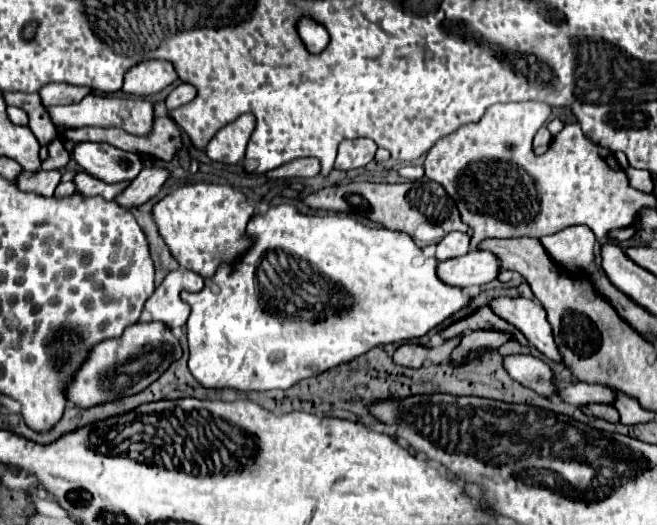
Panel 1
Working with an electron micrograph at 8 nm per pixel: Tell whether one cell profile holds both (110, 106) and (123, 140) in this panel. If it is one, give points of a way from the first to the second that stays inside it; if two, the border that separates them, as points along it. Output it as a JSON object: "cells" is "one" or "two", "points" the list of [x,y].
{"cells":"two","points":[[66,131],[83,127],[102,127],[105,129],[122,129],[136,136],[147,136],[152,131],[157,115]]}

